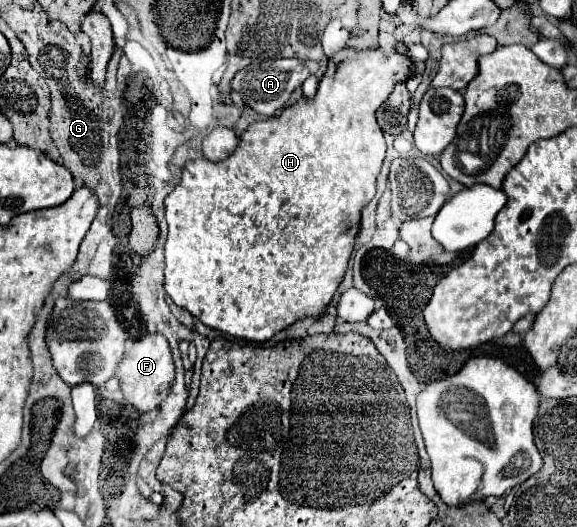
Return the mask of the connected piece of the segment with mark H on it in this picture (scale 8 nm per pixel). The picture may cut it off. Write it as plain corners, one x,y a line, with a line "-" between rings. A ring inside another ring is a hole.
341,49
329,59
327,73
323,75
317,95
311,101
299,99
295,105
283,109
279,117
249,125
247,131
241,133
241,143
237,145
237,149
221,163
213,163
207,159
187,161
187,165
183,167
181,183
165,199
165,219
169,225
169,235
165,243
165,291
175,301
175,305
187,309
193,317
197,317
207,327
225,331
233,337
251,339
251,341
267,341
275,333
283,331
285,327
293,325
303,317
321,315
345,275
347,261
351,257
355,237
361,227
361,211
375,195
375,179
379,175
387,151
381,127
375,121
375,111
387,99
393,85
407,81
409,77
411,77
411,69
407,61
397,53
385,55
381,49
365,49
365,51

